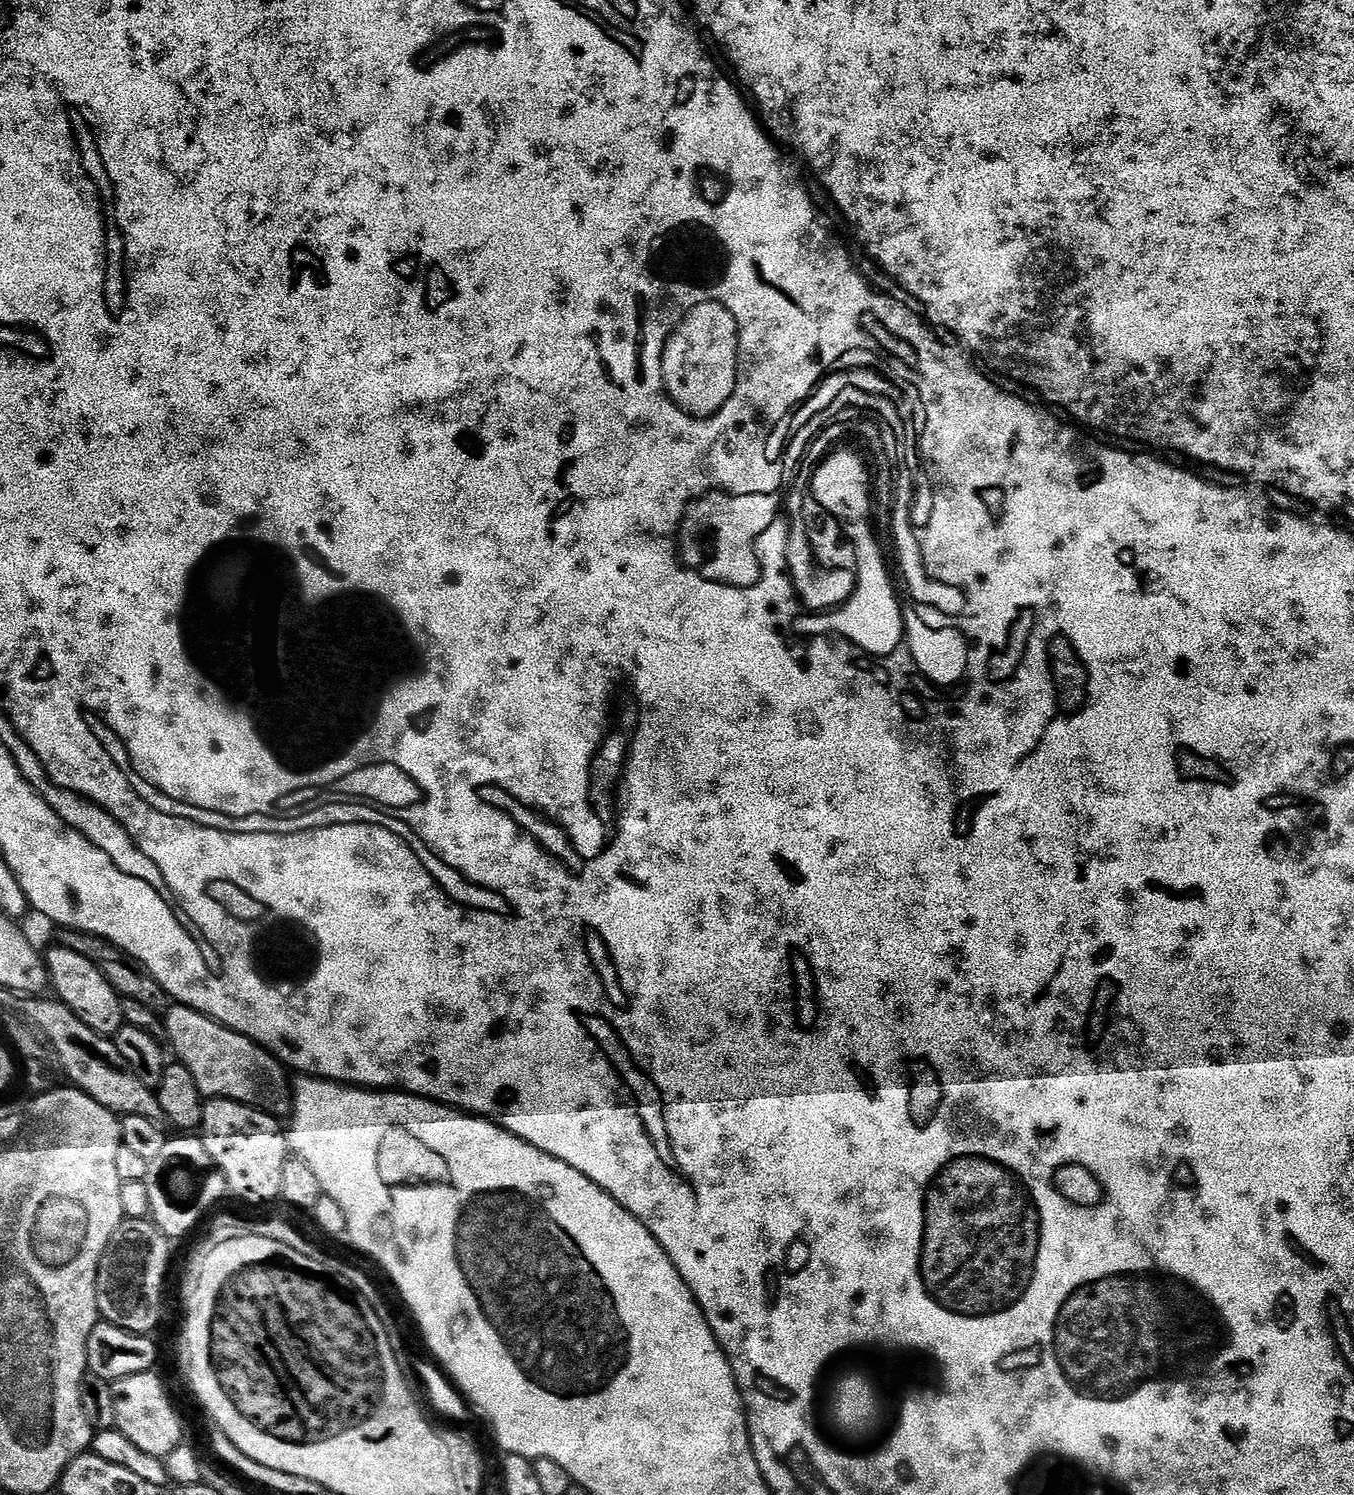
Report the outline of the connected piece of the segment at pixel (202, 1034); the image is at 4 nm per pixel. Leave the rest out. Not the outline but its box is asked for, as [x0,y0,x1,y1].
[162,1003,282,1110]

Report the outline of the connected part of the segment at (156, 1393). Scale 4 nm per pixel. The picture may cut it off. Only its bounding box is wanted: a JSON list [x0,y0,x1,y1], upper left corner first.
[111,1371,185,1458]

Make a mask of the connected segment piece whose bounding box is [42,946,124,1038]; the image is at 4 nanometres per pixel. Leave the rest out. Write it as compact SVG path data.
M63 946L55 947L48 953L45 951L42 956L51 987L56 987L55 995L75 1016L82 1018L82 1022L86 1022L90 1030L94 1030L100 1036L115 1037L116 1031L124 1024L120 1005L122 997L112 989L97 964L82 958L82 954L74 954L74 950Z

